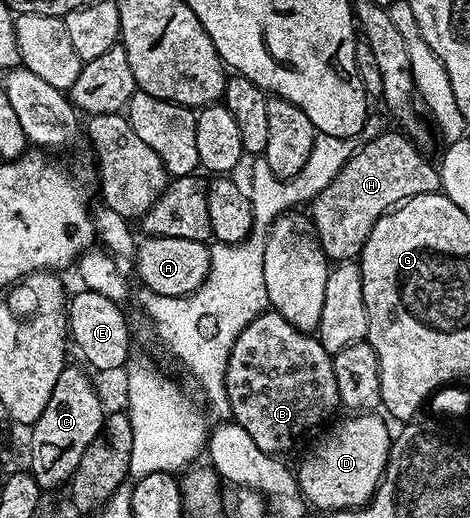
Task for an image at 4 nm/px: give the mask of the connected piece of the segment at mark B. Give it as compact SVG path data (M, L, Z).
M265 311L258 315L238 335L230 351L226 367L227 408L232 409L231 420L241 425L266 453L284 455L284 452L303 435L307 429L320 425L340 405L338 383L334 379L332 366L333 354L328 353L320 342L319 336L298 331L282 315L274 311Z

